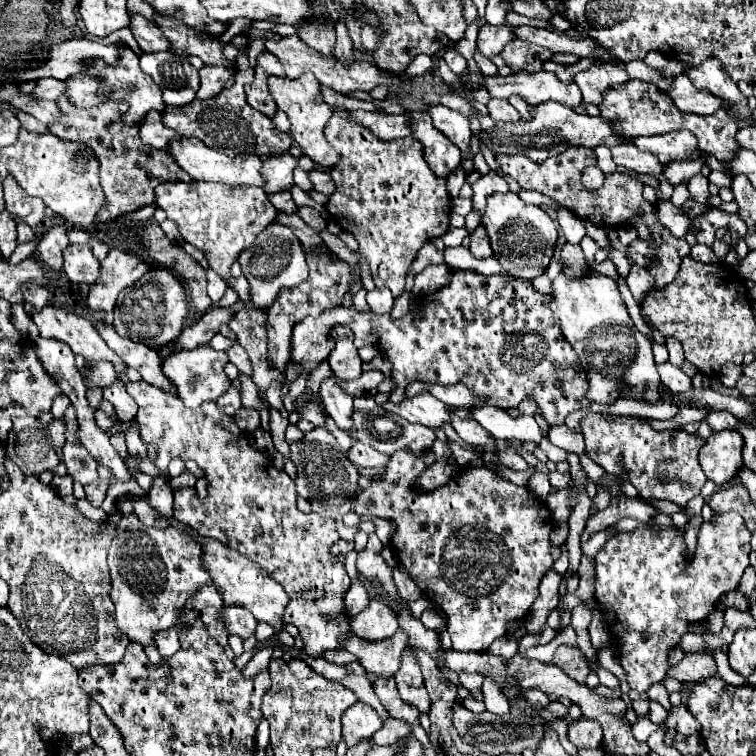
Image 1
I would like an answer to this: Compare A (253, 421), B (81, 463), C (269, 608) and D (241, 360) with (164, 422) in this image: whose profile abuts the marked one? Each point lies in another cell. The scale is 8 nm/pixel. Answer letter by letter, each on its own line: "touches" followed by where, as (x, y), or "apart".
A: touches (239, 427)
B: apart
C: touches (253, 561)
D: apart

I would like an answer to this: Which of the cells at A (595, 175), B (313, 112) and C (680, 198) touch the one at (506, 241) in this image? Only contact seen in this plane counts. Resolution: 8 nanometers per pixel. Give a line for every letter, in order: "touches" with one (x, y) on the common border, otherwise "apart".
A: apart
B: apart
C: apart

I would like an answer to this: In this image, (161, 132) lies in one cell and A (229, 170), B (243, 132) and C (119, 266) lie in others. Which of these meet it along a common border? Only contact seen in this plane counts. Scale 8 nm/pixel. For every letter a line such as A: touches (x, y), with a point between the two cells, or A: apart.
A: touches (173, 141)
B: touches (170, 127)
C: apart

